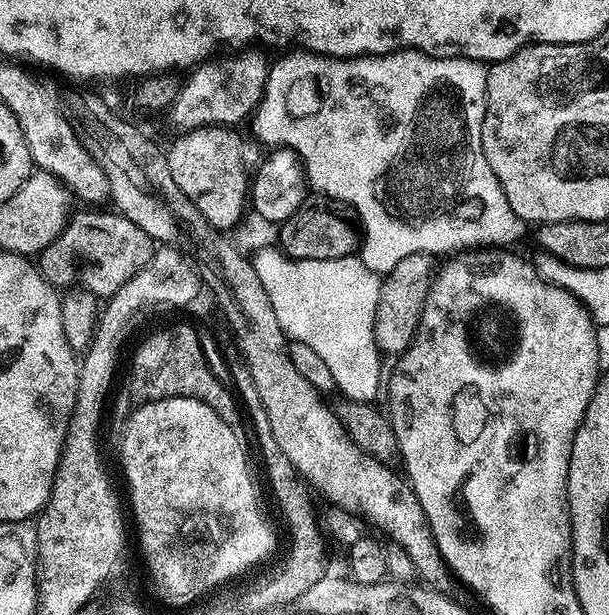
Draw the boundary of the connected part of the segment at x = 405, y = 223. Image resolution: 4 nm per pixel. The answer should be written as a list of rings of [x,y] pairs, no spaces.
[[[405,50],[405,58],[397,58],[397,74],[405,74],[405,110],[401,110],[401,102],[393,102],[393,106],[389,106],[389,114],[397,114],[397,118],[393,118],[393,126],[381,126],[381,130],[389,130],[389,138],[385,138],[385,146],[381,146],[381,150],[373,150],[373,154],[341,154],[341,150],[333,146],[333,142],[349,142],[349,138],[353,138],[349,118],[345,118],[345,122],[337,118],[337,122],[333,122],[333,134],[329,134],[329,126],[325,126],[325,134],[317,130],[317,146],[313,146],[313,130],[305,130],[305,102],[289,102],[289,106],[293,106],[293,110],[301,110],[301,114],[254,110],[251,115],[253,134],[263,145],[269,146],[265,148],[295,151],[305,168],[308,185],[316,193],[324,194],[334,203],[346,202],[353,206],[361,233],[361,263],[378,276],[389,274],[403,256],[440,256],[452,250],[505,248],[508,242],[519,241],[521,233],[527,230],[527,224],[511,212],[507,196],[495,172],[491,172],[487,156],[483,156],[481,133],[489,75],[486,63],[470,58],[432,58],[429,54],[417,58],[417,50]]]

